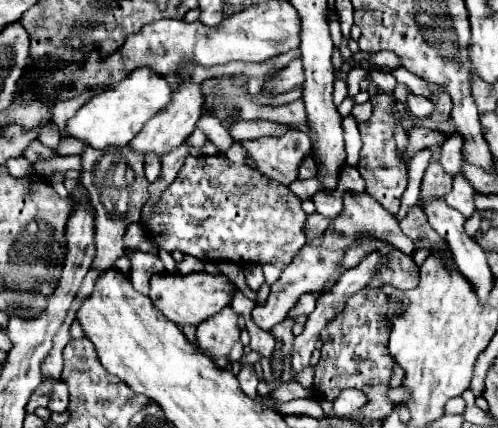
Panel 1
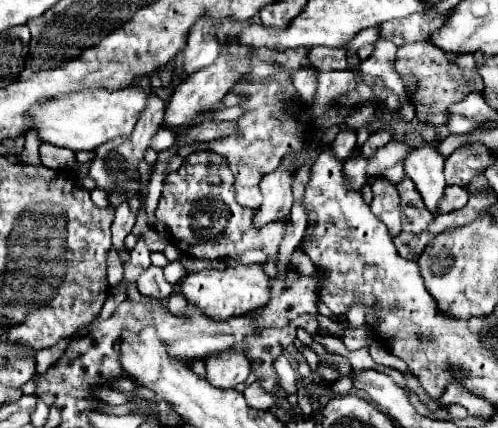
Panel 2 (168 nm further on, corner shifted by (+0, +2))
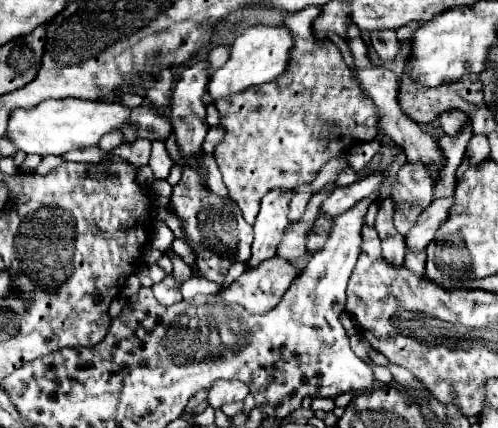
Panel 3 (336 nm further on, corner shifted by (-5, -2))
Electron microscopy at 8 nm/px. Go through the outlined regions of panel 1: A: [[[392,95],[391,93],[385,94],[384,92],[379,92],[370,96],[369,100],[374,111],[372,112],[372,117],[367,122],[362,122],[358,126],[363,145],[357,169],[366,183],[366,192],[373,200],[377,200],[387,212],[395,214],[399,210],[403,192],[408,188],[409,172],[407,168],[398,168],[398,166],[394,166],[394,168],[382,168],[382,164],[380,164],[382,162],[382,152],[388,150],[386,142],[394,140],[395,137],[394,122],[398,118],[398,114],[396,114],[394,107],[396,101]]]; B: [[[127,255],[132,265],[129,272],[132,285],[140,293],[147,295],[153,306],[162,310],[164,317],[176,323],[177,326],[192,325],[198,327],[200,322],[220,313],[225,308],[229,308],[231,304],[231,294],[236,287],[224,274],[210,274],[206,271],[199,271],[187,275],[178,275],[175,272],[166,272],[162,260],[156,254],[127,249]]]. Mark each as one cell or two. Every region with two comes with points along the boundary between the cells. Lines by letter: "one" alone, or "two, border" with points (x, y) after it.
A: one
B: two, border (165, 271), (155, 273), (148, 280), (147, 294)

